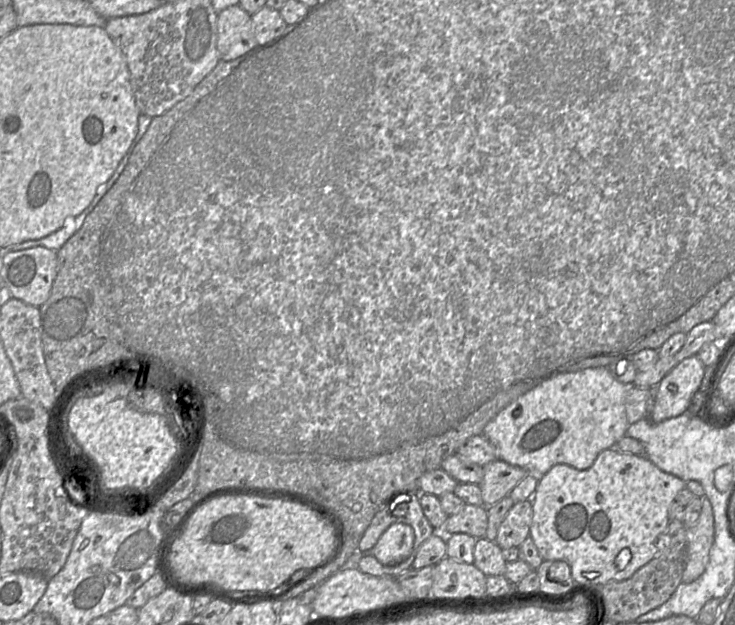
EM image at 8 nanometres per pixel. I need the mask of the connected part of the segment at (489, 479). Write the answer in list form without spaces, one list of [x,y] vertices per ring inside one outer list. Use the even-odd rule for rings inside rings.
[[[499,459],[485,464],[483,469],[484,476],[479,486],[486,507],[509,495],[510,491],[527,475],[524,468]]]

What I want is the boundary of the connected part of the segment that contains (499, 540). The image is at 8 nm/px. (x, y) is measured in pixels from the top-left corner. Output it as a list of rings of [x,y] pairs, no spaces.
[[[531,500],[515,502],[500,524],[495,542],[501,549],[519,547],[530,535],[532,517]]]

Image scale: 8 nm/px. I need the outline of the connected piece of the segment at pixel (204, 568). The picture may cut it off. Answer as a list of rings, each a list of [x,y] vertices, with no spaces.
[[[223,496],[199,507],[166,551],[169,572],[186,585],[212,585],[229,592],[271,590],[292,572],[327,559],[336,544],[332,524],[297,502]]]

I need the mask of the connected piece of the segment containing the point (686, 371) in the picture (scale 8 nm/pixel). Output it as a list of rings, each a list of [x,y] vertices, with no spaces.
[[[697,355],[685,358],[676,365],[658,384],[650,420],[660,423],[685,413],[700,388],[704,373],[705,365]]]

